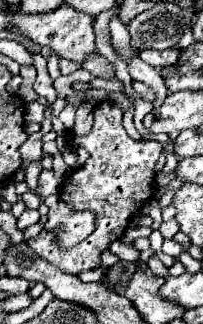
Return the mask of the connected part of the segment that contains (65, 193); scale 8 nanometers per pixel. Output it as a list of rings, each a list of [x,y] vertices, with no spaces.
[[[108,101],[96,105],[94,125],[86,137],[76,137],[72,131],[68,131],[66,137],[70,139],[70,145],[84,147],[90,153],[90,157],[82,167],[66,175],[60,189],[60,199],[74,211],[84,209],[94,211],[98,217],[96,231],[78,245],[74,245],[72,249],[61,249],[56,244],[55,234],[46,230],[32,237],[28,243],[42,259],[58,265],[64,273],[78,275],[80,271],[102,267],[100,255],[110,247],[112,241],[124,235],[130,219],[140,211],[144,203],[148,203],[154,197],[156,193],[156,185],[152,189],[154,165],[162,153],[162,143],[130,139],[122,127],[122,109]]]

